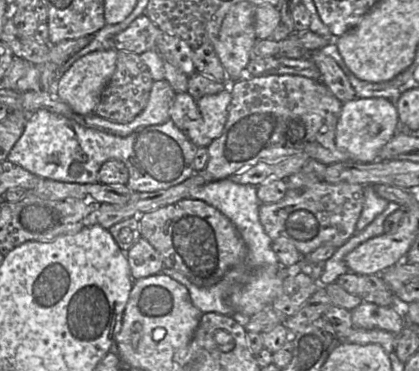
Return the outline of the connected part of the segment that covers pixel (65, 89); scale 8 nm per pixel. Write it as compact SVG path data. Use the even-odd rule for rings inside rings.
M118 51L90 52L75 61L52 88L58 98L80 115L92 114L116 69Z

